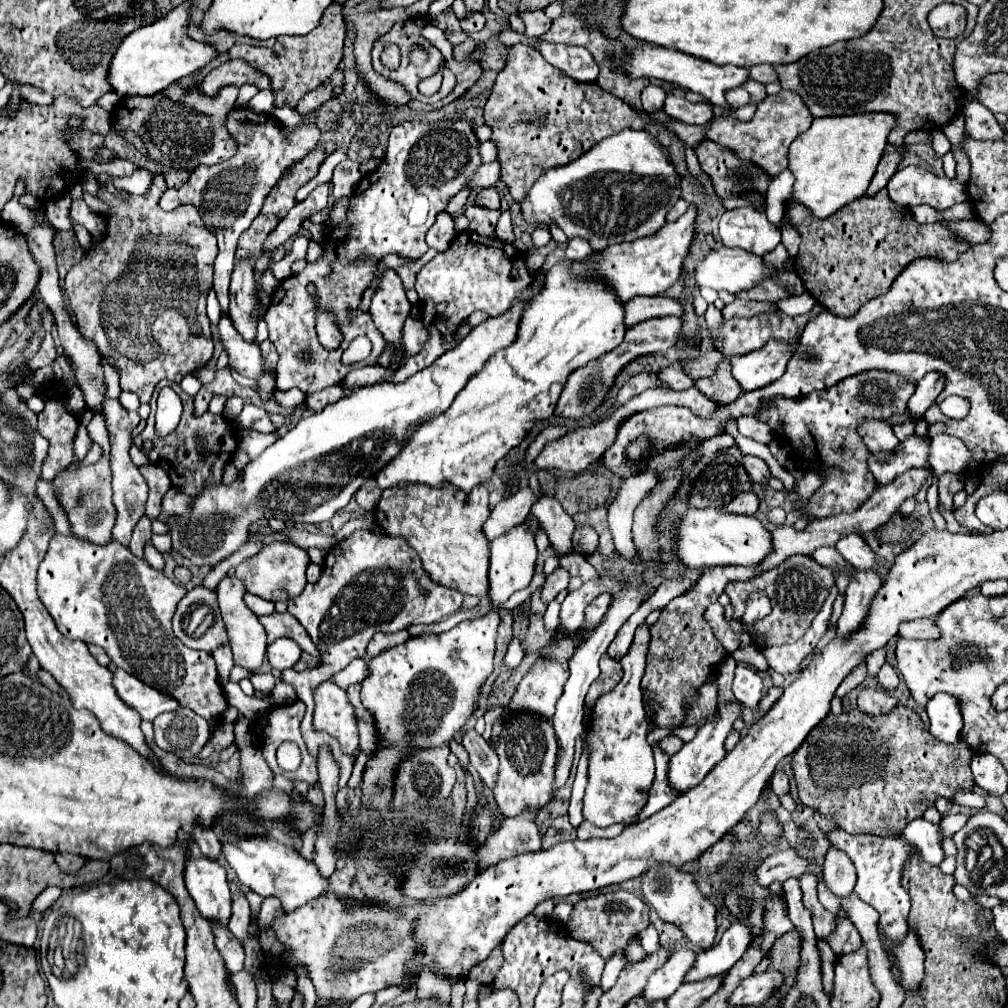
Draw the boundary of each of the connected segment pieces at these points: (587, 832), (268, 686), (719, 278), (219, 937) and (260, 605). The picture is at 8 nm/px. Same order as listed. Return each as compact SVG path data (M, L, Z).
M584 822L580 828L578 828L578 838L580 840L590 840L590 838L614 838L622 832L622 826L608 826L608 828L598 828L590 822Z
M258 672L256 676L250 676L250 680L252 680L254 688L258 692L264 692L264 694L270 694L274 690L274 684L276 684L276 678L272 674L262 674L262 672Z
M720 248L696 264L694 278L698 286L738 294L778 272L768 268L760 256L752 256L740 248Z
M210 922L212 926L212 934L214 934L214 944L218 948L218 952L222 954L224 962L226 962L226 968L236 974L244 968L244 948L240 944L240 940L236 940L232 936L232 932L216 922Z
M244 594L244 602L248 604L248 608L256 614L256 616L264 616L264 614L272 614L274 612L274 604L268 600L260 600L258 596L252 594Z

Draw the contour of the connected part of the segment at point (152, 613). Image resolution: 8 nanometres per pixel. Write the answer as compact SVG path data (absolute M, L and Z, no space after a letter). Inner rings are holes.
M56 534L38 568L38 596L66 638L102 646L118 668L124 668L144 684L172 696L180 706L194 710L198 716L206 718L208 724L212 724L210 730L214 732L220 722L218 716L222 716L228 708L224 688L218 684L214 658L208 652L190 650L172 634L172 616L184 594L184 586L172 582L164 576L164 572L154 570L146 560L138 560L128 548L116 542L96 548L94 544L84 544L84 540L76 540L74 536Z

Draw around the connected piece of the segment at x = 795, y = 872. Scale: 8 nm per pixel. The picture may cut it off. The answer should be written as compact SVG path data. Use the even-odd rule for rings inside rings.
M788 848L788 850L782 850L782 852L768 856L756 870L758 882L764 888L768 888L770 882L774 882L774 880L784 882L790 876L800 878L802 874L814 874L816 878L820 878L822 876L822 864L810 862L810 860L798 856L794 848Z

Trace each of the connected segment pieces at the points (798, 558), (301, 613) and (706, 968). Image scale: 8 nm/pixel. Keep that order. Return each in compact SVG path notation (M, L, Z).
M794 554L780 566L760 574L756 580L728 584L726 594L730 596L730 602L734 606L734 618L740 620L740 616L744 614L744 600L748 598L748 594L752 594L756 590L768 592L768 596L772 600L772 614L766 616L766 622L756 622L752 626L752 630L758 638L764 640L764 646L758 646L758 648L770 648L770 646L792 644L804 636L804 632L810 628L814 616L820 612L832 584L834 584L834 574L830 568L814 562L810 556Z
M356 530L346 540L338 542L328 550L324 572L316 584L306 584L300 596L288 600L288 612L306 628L308 636L316 640L320 650L320 664L316 668L296 672L282 672L282 680L292 684L298 692L298 698L306 704L306 711L300 725L302 737L312 756L318 754L322 744L332 746L332 754L340 766L340 788L346 786L354 756L344 754L340 742L326 732L316 732L312 723L315 704L312 690L320 680L328 680L342 668L346 668L354 658L366 654L366 646L376 632L398 632L406 630L412 624L432 624L454 614L462 606L464 596L452 592L452 588L440 588L424 576L420 558L400 536L376 536L370 530Z
M734 922L712 948L702 950L696 956L696 962L686 974L684 982L698 982L710 976L726 974L740 960L740 956L748 950L750 940L752 940L750 926L742 922Z

